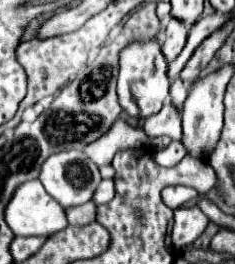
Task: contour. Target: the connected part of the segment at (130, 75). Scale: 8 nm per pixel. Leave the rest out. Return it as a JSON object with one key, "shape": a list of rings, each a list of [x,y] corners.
{"shape":[[[157,38],[133,40],[119,52],[117,94],[121,108],[129,116],[147,118],[161,110],[163,102],[169,98],[169,78],[167,78],[167,60],[161,52],[161,42]]]}

